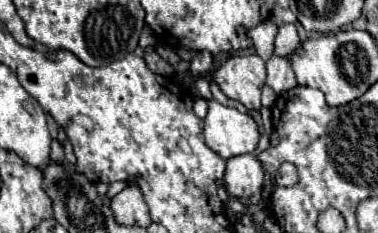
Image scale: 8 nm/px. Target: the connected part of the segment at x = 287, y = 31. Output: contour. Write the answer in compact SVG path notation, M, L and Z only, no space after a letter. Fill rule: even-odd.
M281 25L275 37L275 53L281 57L289 57L299 47L299 35L295 25Z

